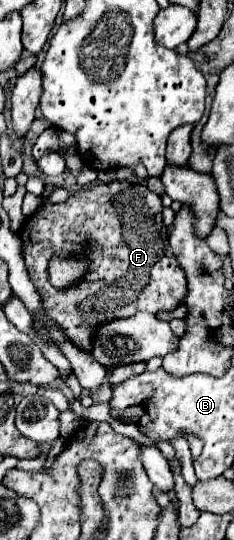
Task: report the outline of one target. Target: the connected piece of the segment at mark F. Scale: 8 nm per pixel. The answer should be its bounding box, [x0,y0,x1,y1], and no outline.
[19,181,185,349]

